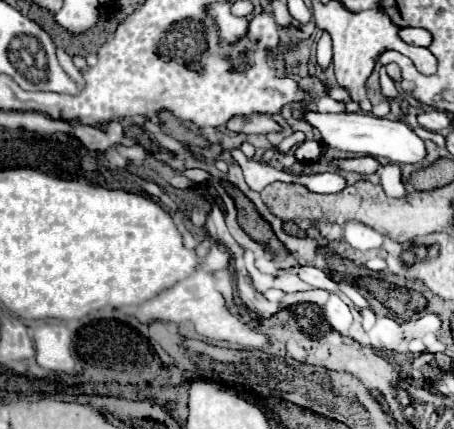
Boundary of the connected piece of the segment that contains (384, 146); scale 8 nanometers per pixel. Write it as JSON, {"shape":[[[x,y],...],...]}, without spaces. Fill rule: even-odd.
{"shape":[[[307,109],[303,111],[303,121],[321,133],[325,145],[353,155],[373,155],[379,159],[389,159],[393,163],[421,163],[427,155],[425,141],[407,123],[397,119],[375,117],[369,113],[319,113]]]}

